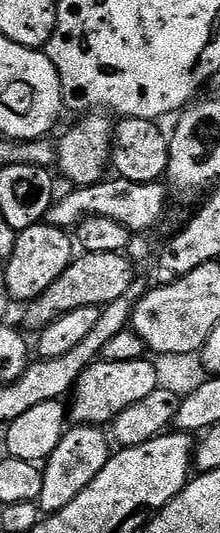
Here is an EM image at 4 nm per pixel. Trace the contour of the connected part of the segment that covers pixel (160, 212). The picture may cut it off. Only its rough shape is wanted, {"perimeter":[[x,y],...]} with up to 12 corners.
{"perimeter":[[118,178],[72,187],[46,223],[74,230],[85,216],[150,233],[167,212],[162,183]]}

